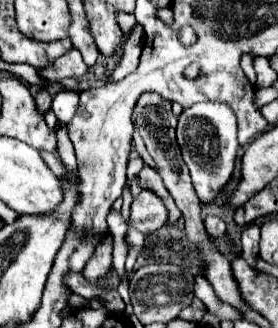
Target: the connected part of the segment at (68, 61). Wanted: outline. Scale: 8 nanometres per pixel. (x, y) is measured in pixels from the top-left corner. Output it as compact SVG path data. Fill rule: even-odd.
M71 48L39 74L49 80L63 80L63 78L83 78L87 72L89 72L89 66L83 62L81 52L77 48Z

